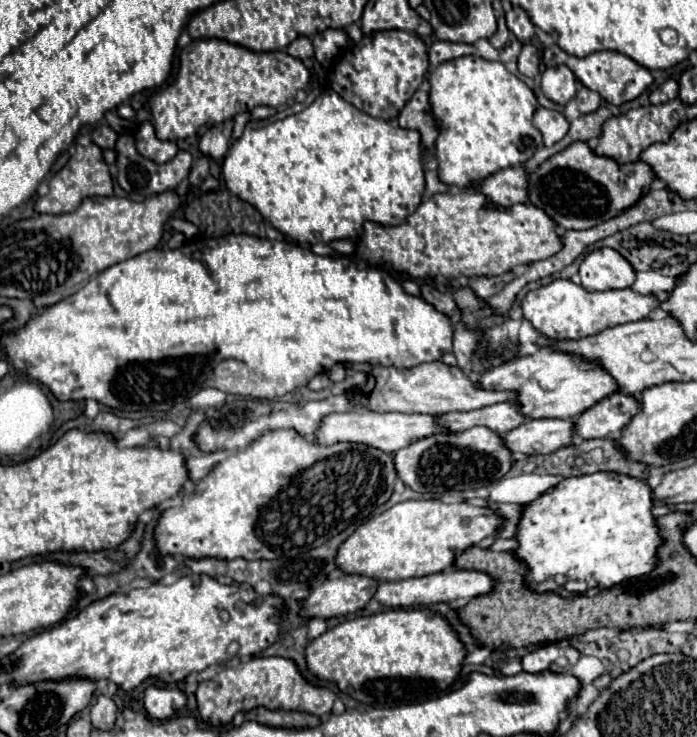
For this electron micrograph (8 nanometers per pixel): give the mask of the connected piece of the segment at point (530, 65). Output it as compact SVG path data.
M523 44L523 50L517 58L517 66L519 66L519 74L527 76L527 78L535 78L541 72L541 54L539 48L533 44Z

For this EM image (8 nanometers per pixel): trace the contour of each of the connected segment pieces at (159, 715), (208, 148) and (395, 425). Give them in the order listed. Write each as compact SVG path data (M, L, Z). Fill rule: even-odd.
M149 686L145 690L145 710L157 718L157 720L167 720L177 712L177 698L183 698L183 706L187 704L187 694L179 688L157 688L157 686Z
M223 122L221 126L209 128L199 142L199 150L209 158L223 158L229 150L229 138L231 138L231 122Z
M363 410L363 412L339 412L339 414L325 416L315 440L319 440L319 444L361 442L361 444L379 448L383 452L395 452L415 444L421 438L427 438L439 432L447 432L447 428L441 422L437 422L437 416L431 416L431 414L399 414L399 412L379 414L379 412Z

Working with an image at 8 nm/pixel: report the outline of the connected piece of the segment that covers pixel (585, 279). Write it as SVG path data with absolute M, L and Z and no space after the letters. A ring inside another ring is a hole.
M599 248L585 256L579 268L579 276L581 286L593 292L593 290L629 288L635 282L637 272L613 248Z

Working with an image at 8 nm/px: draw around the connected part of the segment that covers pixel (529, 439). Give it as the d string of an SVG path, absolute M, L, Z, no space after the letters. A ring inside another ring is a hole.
M529 418L519 428L507 432L505 444L515 454L551 454L571 444L575 422L561 418Z

